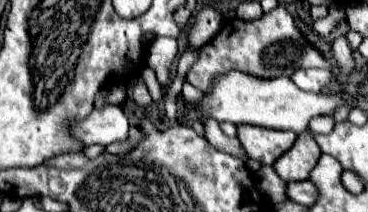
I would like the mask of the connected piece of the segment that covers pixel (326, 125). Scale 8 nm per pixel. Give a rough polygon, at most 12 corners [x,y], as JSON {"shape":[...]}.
{"shape":[[331,115],[315,117],[309,129],[315,133],[329,133],[333,129]]}

